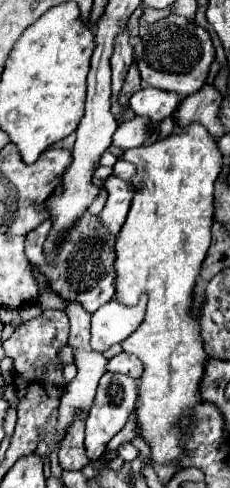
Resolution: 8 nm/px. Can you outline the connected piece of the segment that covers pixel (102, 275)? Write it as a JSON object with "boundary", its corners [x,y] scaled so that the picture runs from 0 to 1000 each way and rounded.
{"boundary":[[[365,436],[357,453],[296,477],[296,490],[270,498],[270,518],[243,531],[243,543],[209,543],[183,523],[183,502],[209,486],[217,453],[183,457],[113,482],[113,527],[130,539],[165,543],[209,568],[235,600],[278,613],[322,613],[365,625],[383,641],[409,641],[435,625],[496,613],[496,486],[461,465],[435,461],[426,445]]]}

